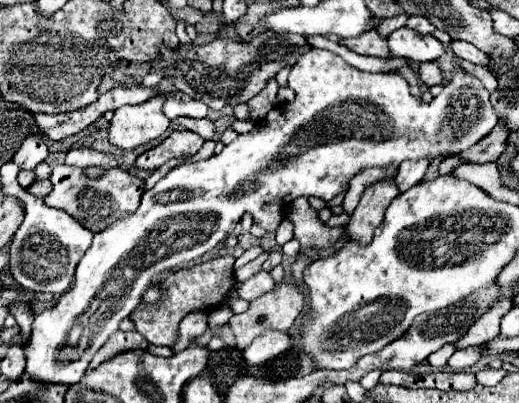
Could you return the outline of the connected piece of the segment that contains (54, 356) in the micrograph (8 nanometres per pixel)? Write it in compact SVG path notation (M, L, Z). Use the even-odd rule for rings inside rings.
M308 49L300 59L298 63L292 67L290 75L288 75L288 87L294 87L294 93L296 93L296 99L294 103L290 105L284 105L284 107L274 107L268 117L260 119L258 125L250 131L250 133L244 133L240 135L236 141L232 141L230 145L226 145L222 149L222 153L218 155L212 155L210 159L206 161L198 161L198 163L184 163L184 165L178 165L174 169L168 171L166 177L162 177L152 189L144 191L142 195L142 201L138 205L138 209L134 213L128 213L120 219L116 219L112 225L108 225L104 231L98 231L94 235L94 241L90 245L90 249L86 251L86 255L80 259L78 267L76 267L76 277L74 277L74 283L72 287L56 301L54 307L48 307L44 309L32 323L32 333L30 333L30 339L22 345L24 349L24 355L26 355L26 373L36 381L36 383L42 383L42 385L72 385L74 381L78 383L86 371L86 367L90 365L92 357L98 353L98 349L108 341L108 337L112 333L116 333L120 329L120 323L130 317L130 313L140 305L140 299L142 299L142 293L148 289L148 285L154 281L154 277L158 277L160 273L164 271L170 271L182 263L188 263L188 261L194 261L198 257L202 257L204 253L208 253L210 249L214 249L220 241L224 241L230 231L234 231L236 223L242 219L242 213L252 213L256 223L260 223L266 231L276 231L278 223L284 219L286 215L286 207L300 195L304 197L320 197L324 201L330 201L332 197L336 197L342 189L348 187L348 181L360 173L362 169L368 169L368 167L388 167L392 163L402 163L404 159L420 159L420 157L430 157L434 159L436 155L440 153L446 153L446 155L454 155L458 151L464 151L468 147L472 147L472 143L476 143L478 139L482 139L484 135L488 135L494 125L498 123L498 117L492 109L492 103L490 103L490 91L476 79L472 77L470 73L466 71L456 71L454 77L450 79L448 85L444 85L444 91L434 97L430 103L420 103L412 97L410 93L410 87L408 87L408 81L400 75L400 73L366 73L366 71L360 71L352 65L348 65L342 57L326 51L326 49Z

